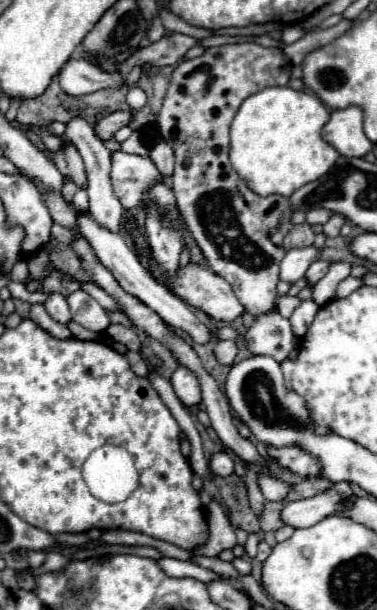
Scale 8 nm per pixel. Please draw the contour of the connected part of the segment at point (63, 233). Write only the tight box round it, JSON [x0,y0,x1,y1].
[52,223,76,245]

